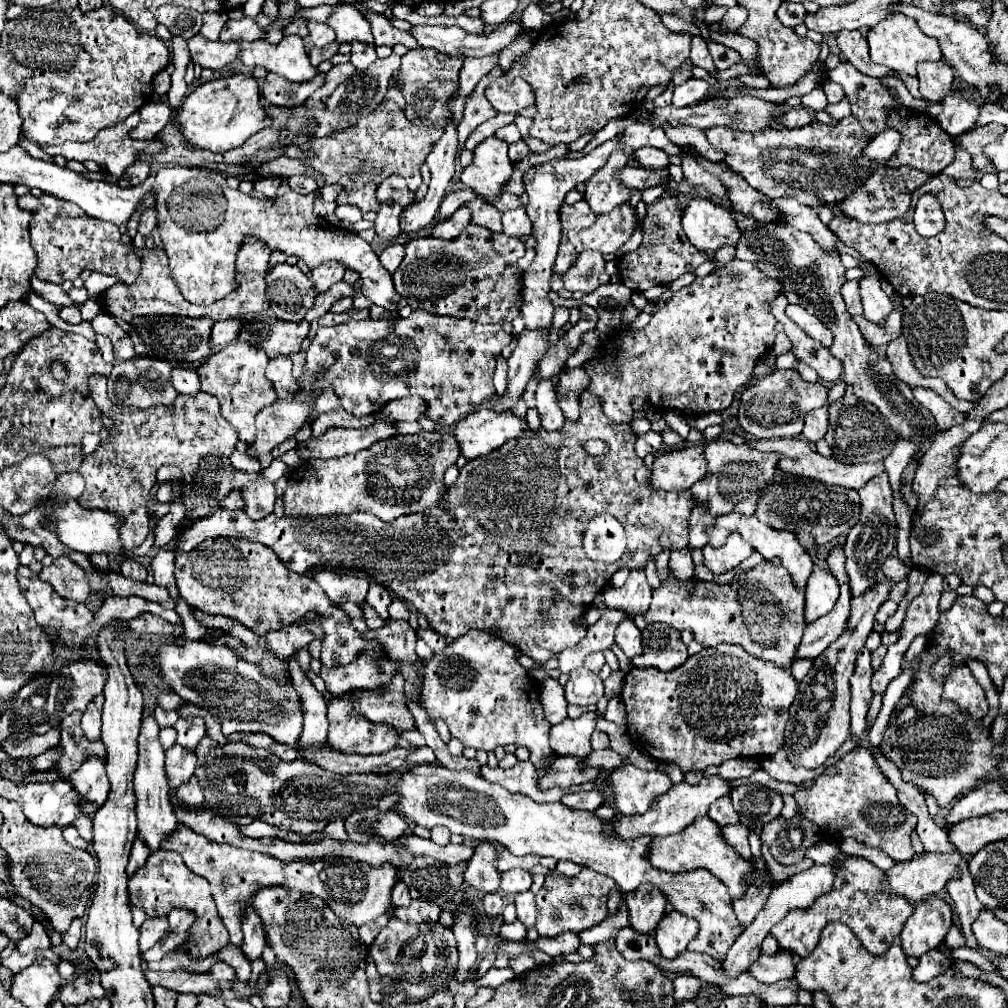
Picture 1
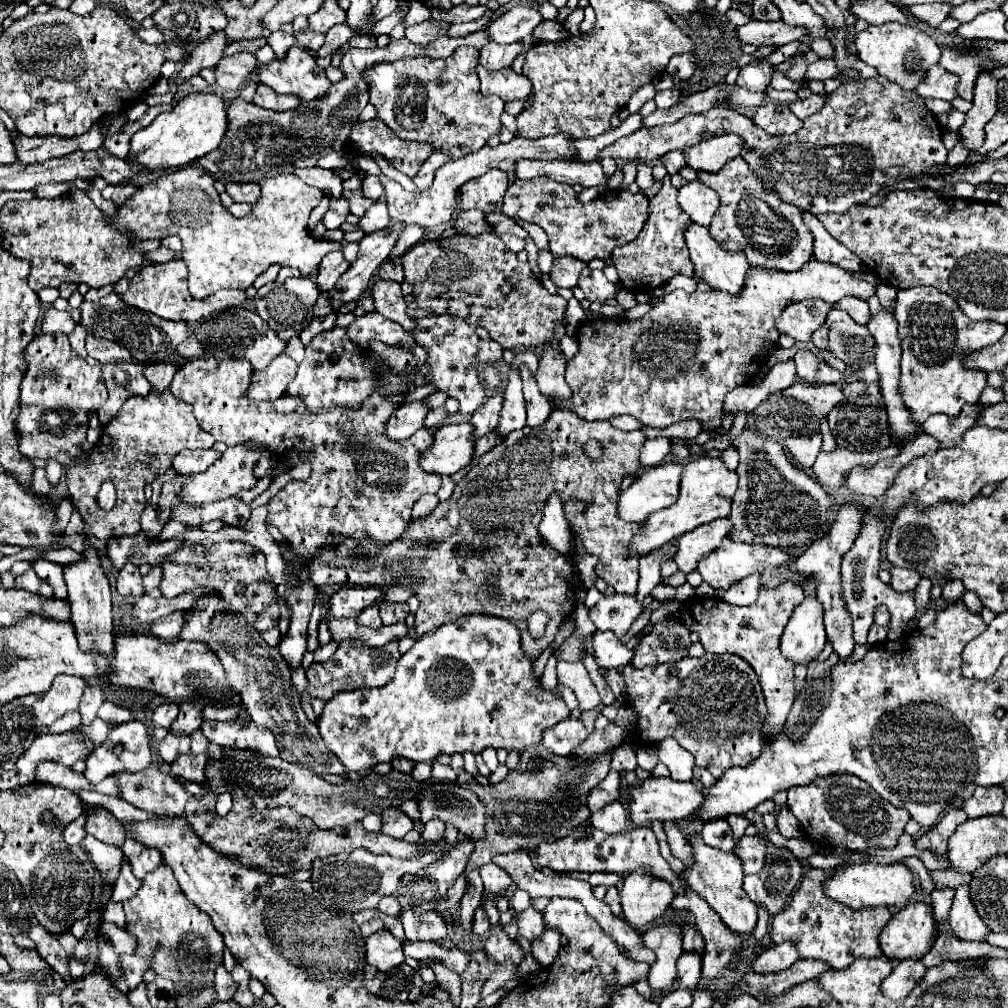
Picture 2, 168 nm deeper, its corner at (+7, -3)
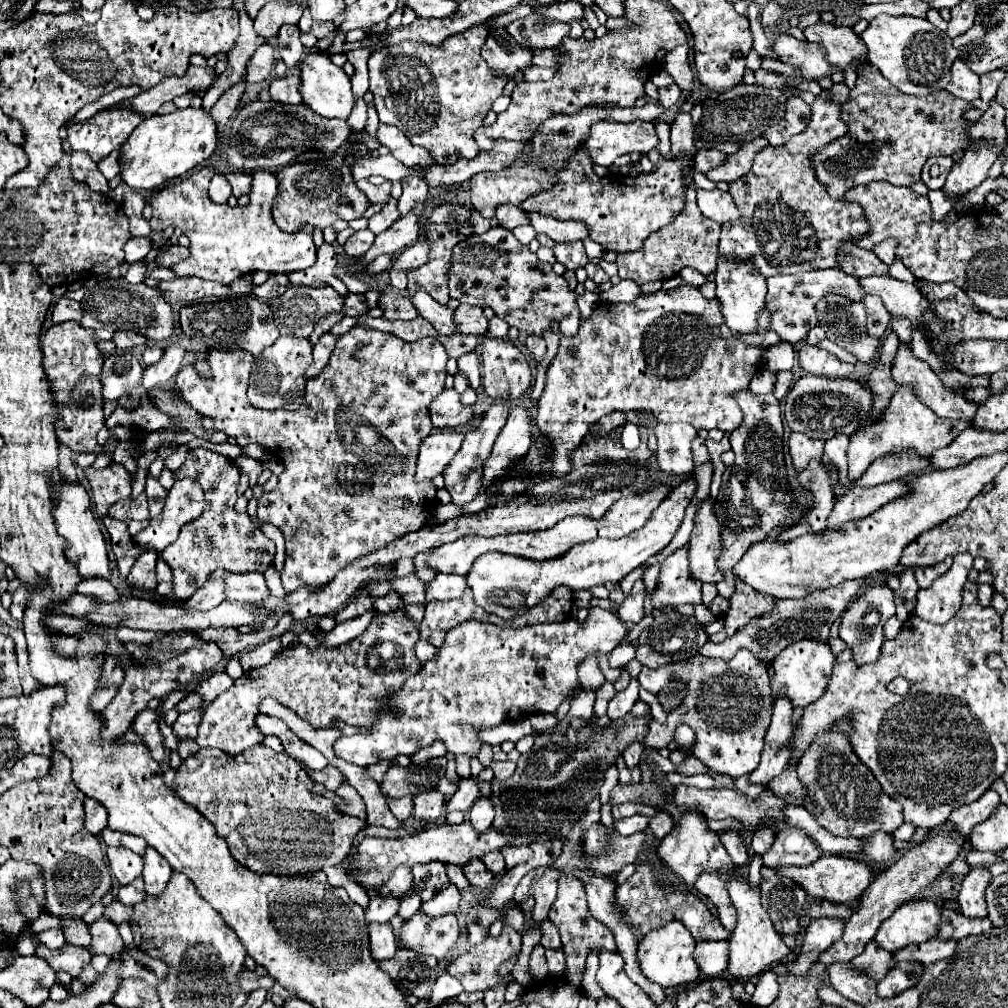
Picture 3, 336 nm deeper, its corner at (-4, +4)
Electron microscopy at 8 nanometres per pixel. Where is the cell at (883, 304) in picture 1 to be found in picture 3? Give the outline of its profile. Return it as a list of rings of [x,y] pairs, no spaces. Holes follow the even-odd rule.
[[[899,345],[899,351],[897,351],[897,357],[895,357],[895,365],[893,365],[893,379],[899,385],[903,385],[903,383],[911,385],[913,391],[923,399],[923,403],[927,403],[927,407],[931,407],[931,411],[935,411],[935,415],[945,417],[945,419],[961,419],[961,421],[967,421],[969,425],[973,425],[975,411],[979,409],[979,403],[967,401],[965,397],[957,395],[955,391],[943,387],[939,377],[931,371],[931,367],[925,361],[917,359],[909,347]]]

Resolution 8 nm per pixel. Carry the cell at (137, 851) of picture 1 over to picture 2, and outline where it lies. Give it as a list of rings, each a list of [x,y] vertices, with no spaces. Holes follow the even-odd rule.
[[[124,860],[120,864],[120,876],[114,884],[114,892],[112,892],[112,900],[116,902],[124,902],[128,898],[132,898],[136,894],[136,890],[140,888],[140,880],[136,880],[136,876],[130,870],[132,866],[128,866],[128,860]]]

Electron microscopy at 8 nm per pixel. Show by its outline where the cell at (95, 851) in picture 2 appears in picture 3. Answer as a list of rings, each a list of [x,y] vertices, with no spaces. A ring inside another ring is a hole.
[[[109,847],[107,857],[109,857],[109,867],[111,867],[117,883],[127,885],[133,879],[141,877],[141,871],[143,871],[141,855],[135,855],[133,851],[127,851],[123,847]]]

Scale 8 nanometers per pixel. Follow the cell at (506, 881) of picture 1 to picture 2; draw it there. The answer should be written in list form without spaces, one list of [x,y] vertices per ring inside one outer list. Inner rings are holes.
[[[492,862],[480,868],[480,876],[484,880],[484,892],[490,896],[502,896],[502,892],[506,892],[514,884],[510,874],[506,870],[494,866]]]

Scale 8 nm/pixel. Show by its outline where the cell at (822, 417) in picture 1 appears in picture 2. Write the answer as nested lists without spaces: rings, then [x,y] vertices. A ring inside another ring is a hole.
[[[822,432],[812,436],[790,436],[784,440],[784,446],[802,468],[810,468],[822,448]]]

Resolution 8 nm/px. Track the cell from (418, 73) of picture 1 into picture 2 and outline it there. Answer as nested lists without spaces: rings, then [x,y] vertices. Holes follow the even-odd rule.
[[[458,46],[448,58],[402,58],[398,62],[382,62],[364,72],[364,80],[370,86],[370,102],[378,108],[378,118],[396,132],[398,138],[430,142],[434,148],[450,154],[454,160],[462,158],[470,152],[480,150],[488,138],[498,136],[502,122],[500,116],[504,112],[504,102],[496,96],[482,96],[478,90],[476,78],[478,66],[478,50],[472,46]]]

